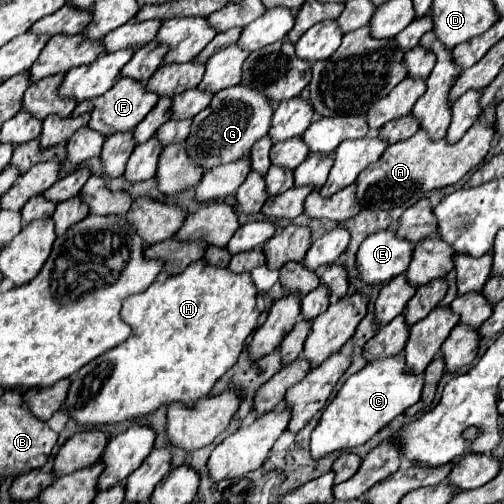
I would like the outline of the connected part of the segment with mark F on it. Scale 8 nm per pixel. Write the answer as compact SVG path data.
M119 78L111 90L107 90L103 96L95 98L95 100L79 104L73 110L71 116L89 114L91 118L89 118L87 126L91 130L97 130L103 136L111 136L111 134L117 134L117 132L129 132L129 130L133 130L149 114L149 110L155 106L155 102L157 102L157 96L151 94L151 92L145 92L145 88L141 86L141 82L131 80L131 78Z

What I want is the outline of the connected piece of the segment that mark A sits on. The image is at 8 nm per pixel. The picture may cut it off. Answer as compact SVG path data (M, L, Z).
M495 106L485 110L485 120L487 122L477 122L473 124L471 130L465 132L465 136L455 142L447 144L445 140L431 142L427 140L425 132L415 132L409 140L403 140L399 144L387 146L383 156L369 166L363 174L357 178L357 200L361 208L369 210L391 210L393 206L403 206L409 200L419 200L425 192L431 190L441 190L445 186L451 186L459 182L467 172L471 172L475 166L483 162L483 158L489 152L489 144L495 136L495 130L491 124L495 122Z

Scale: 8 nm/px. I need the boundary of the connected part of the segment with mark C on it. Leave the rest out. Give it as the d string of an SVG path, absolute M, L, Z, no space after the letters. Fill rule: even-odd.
M399 356L399 360L387 358L369 362L365 368L345 380L337 396L323 410L319 424L311 434L311 458L319 460L327 454L365 444L395 416L403 414L409 406L413 406L421 396L421 388L423 376L405 374L403 356Z

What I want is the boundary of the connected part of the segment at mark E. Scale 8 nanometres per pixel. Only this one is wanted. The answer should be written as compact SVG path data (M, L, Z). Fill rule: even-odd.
M383 230L371 234L361 244L355 260L361 282L369 286L387 284L407 270L407 264L411 262L411 252L413 244L399 240L395 232Z

